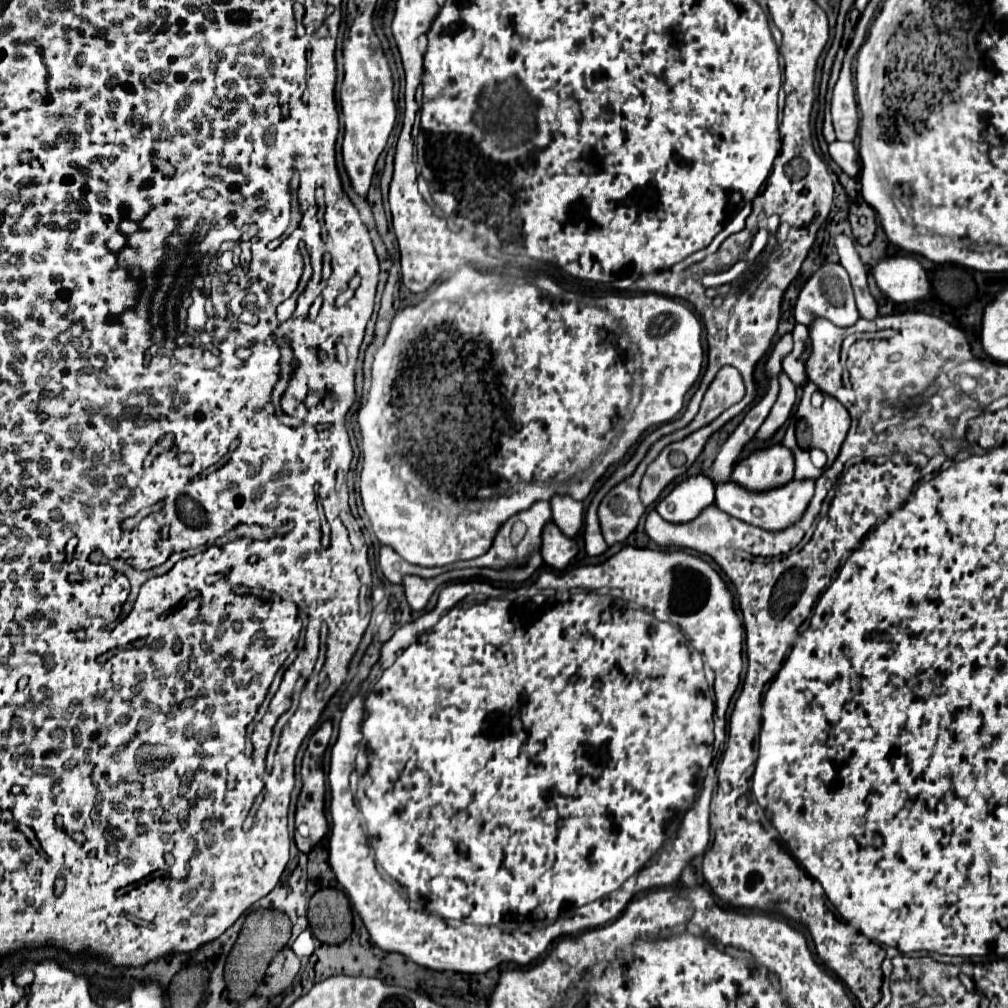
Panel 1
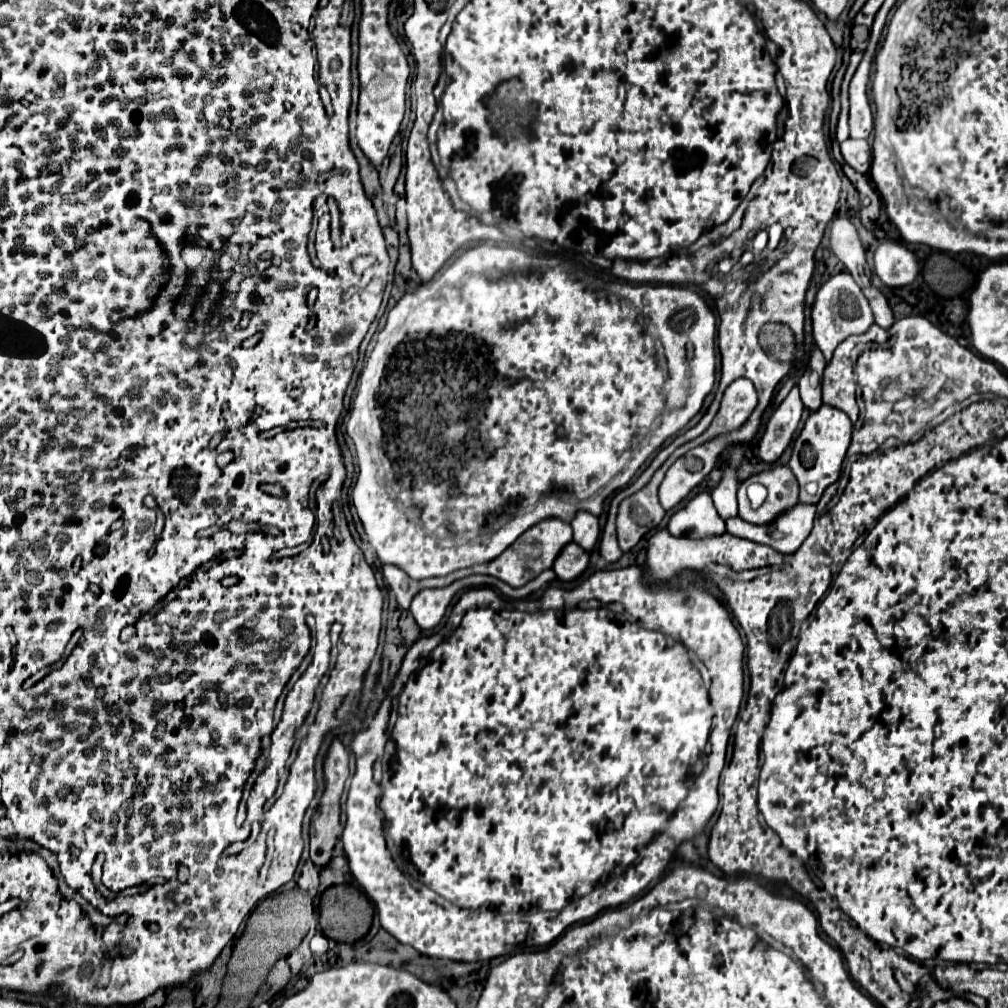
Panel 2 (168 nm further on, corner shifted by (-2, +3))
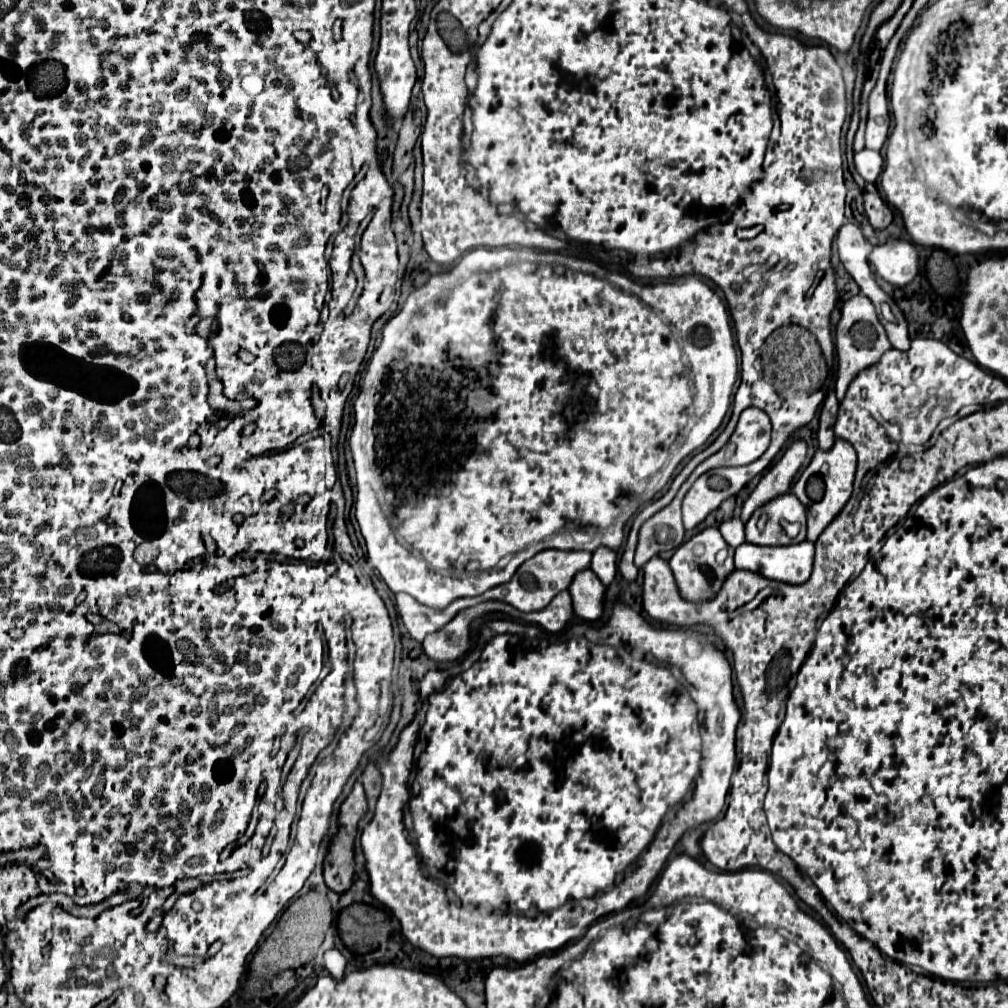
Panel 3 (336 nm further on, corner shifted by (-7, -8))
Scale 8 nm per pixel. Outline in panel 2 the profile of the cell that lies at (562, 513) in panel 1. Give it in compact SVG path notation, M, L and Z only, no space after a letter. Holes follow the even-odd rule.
M578 511L576 517L570 523L572 533L574 533L574 541L584 547L586 551L592 551L596 547L598 535L600 535L600 525L598 525L598 517L588 513L588 511Z

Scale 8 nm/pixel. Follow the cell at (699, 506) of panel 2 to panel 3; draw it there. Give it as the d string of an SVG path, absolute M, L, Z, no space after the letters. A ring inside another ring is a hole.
M707 528L699 534L695 534L691 540L687 540L683 546L679 546L675 550L673 558L669 560L669 566L675 576L681 598L687 602L693 602L693 604L703 604L703 602L709 602L717 596L725 578L735 570L733 548L721 538L721 532L717 528ZM719 554L723 554L725 558ZM705 566L709 568L709 572L703 572Z

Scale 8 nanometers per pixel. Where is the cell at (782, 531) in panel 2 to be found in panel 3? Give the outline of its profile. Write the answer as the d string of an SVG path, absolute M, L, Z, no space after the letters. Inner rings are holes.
M805 540L793 546L769 548L769 546L751 546L745 542L735 550L735 568L757 572L769 580L777 580L785 584L805 584L813 570L813 544Z

